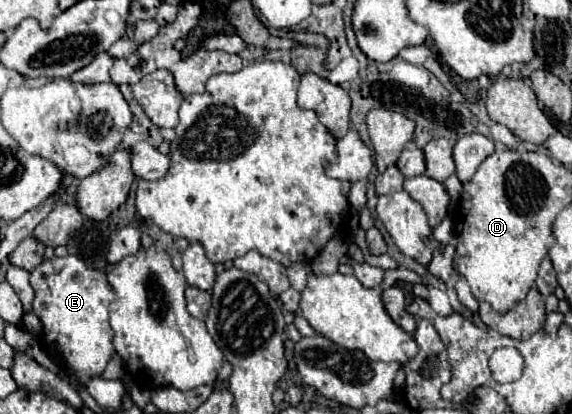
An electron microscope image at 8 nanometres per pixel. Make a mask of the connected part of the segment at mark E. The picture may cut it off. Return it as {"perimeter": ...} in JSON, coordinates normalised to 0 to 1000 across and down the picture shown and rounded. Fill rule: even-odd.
{"perimeter":[[[115,616],[115,621],[91,621],[77,626],[56,659],[52,659],[52,688],[59,698],[59,732],[56,751],[73,780],[77,819],[94,809],[94,857],[112,882],[119,882],[129,896],[129,915],[143,930],[150,930],[161,911],[175,911],[185,891],[189,872],[199,857],[199,800],[192,800],[189,780],[189,737],[199,727],[199,698],[192,684],[185,684],[185,659],[161,650],[150,640],[142,621]]]}

